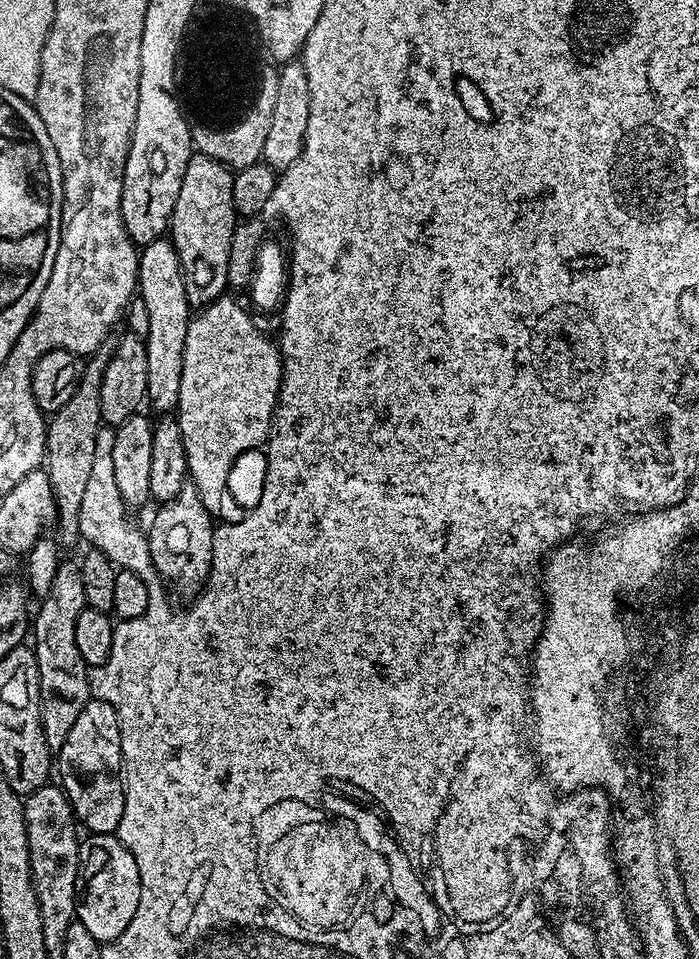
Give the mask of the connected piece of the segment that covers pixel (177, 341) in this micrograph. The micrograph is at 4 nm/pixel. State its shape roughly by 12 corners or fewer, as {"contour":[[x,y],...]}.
{"contour":[[171,239],[139,249],[147,407],[176,412],[190,305]]}

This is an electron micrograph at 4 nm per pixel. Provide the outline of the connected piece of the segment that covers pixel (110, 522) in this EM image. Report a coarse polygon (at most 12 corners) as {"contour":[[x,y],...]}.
{"contour":[[102,426],[78,530],[117,569],[157,579],[145,529],[114,482],[115,427]]}

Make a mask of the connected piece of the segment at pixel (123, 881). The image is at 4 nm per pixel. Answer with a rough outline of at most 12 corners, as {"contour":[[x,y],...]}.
{"contour":[[115,834],[80,841],[76,920],[118,938],[138,911],[134,854]]}

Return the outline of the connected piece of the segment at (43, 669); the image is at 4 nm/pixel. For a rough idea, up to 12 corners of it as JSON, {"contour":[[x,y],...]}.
{"contour":[[61,562],[34,612],[40,721],[59,750],[90,699],[74,638],[80,565]]}

